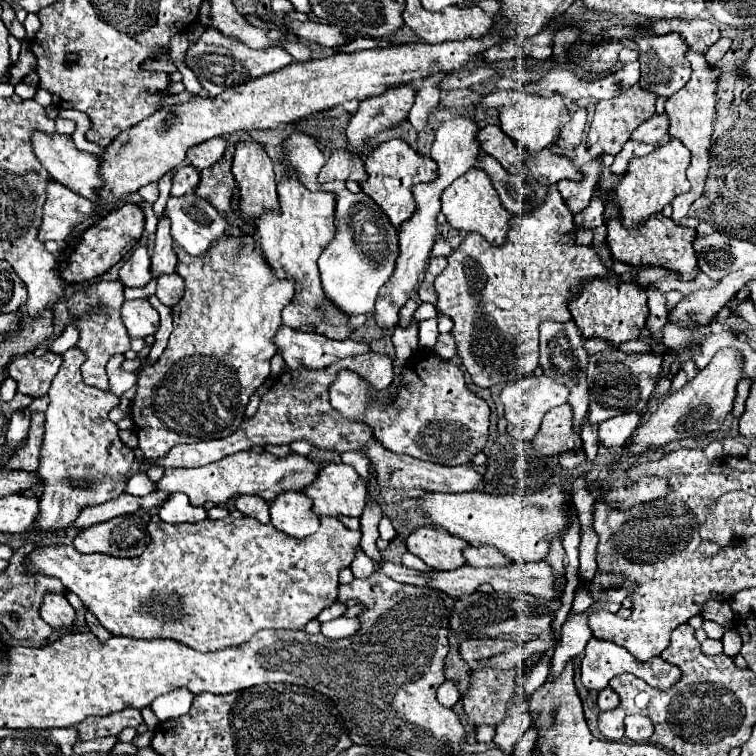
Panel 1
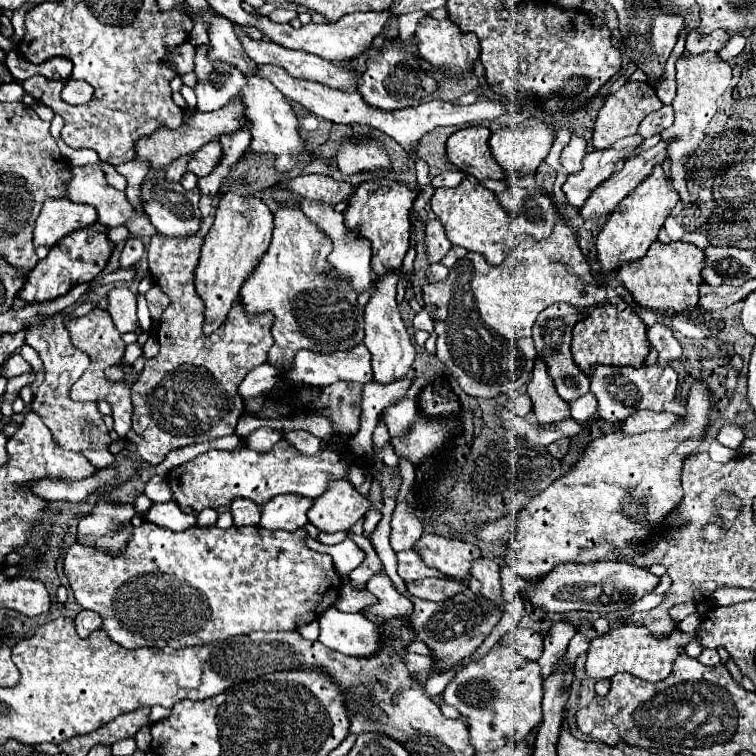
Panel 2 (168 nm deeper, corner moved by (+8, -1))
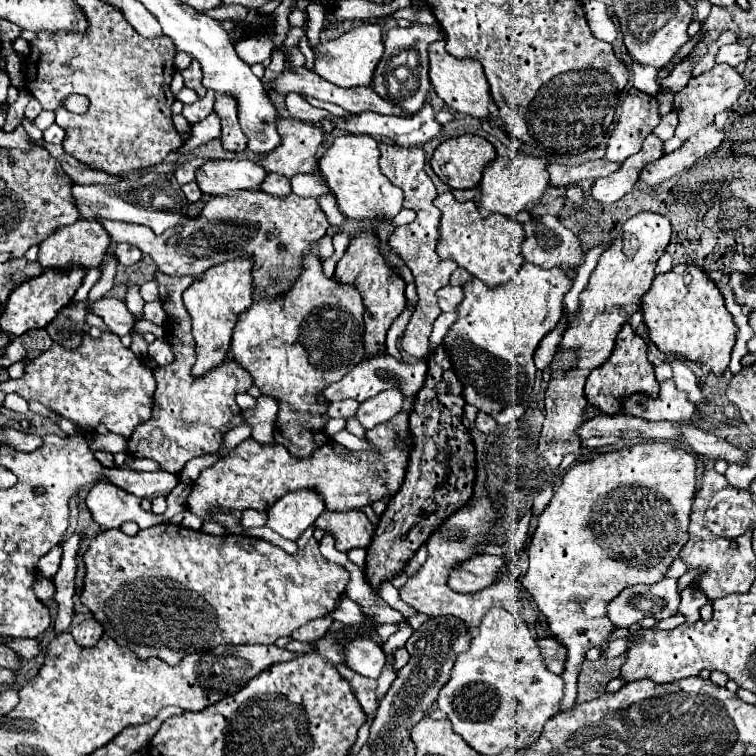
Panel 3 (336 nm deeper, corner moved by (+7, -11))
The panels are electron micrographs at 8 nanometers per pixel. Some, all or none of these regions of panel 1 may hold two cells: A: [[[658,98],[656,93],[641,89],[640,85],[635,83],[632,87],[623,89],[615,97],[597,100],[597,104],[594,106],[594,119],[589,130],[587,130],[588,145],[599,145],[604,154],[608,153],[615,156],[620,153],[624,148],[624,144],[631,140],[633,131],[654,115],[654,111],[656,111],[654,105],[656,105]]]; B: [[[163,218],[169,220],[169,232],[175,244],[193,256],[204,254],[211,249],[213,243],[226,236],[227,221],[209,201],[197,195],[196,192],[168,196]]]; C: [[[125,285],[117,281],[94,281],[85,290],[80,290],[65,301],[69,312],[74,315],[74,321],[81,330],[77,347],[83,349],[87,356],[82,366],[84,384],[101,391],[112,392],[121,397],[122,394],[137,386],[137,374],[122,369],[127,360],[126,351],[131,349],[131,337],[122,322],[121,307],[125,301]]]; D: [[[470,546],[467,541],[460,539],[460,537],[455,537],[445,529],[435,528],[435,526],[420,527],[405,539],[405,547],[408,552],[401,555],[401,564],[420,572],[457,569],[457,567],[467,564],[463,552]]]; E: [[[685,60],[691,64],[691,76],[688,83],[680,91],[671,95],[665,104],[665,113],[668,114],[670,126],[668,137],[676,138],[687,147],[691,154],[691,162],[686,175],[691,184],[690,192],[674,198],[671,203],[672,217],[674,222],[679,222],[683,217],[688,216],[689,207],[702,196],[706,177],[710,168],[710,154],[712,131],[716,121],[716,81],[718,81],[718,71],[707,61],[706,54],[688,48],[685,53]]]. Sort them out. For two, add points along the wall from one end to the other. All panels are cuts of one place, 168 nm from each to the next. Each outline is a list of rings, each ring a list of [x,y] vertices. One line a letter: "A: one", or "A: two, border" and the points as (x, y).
A: one
B: one
C: two, border (124, 354), (116, 353), (106, 362), (104, 368), (109, 391)
D: two, border (408, 552), (419, 556), (432, 569)
E: one

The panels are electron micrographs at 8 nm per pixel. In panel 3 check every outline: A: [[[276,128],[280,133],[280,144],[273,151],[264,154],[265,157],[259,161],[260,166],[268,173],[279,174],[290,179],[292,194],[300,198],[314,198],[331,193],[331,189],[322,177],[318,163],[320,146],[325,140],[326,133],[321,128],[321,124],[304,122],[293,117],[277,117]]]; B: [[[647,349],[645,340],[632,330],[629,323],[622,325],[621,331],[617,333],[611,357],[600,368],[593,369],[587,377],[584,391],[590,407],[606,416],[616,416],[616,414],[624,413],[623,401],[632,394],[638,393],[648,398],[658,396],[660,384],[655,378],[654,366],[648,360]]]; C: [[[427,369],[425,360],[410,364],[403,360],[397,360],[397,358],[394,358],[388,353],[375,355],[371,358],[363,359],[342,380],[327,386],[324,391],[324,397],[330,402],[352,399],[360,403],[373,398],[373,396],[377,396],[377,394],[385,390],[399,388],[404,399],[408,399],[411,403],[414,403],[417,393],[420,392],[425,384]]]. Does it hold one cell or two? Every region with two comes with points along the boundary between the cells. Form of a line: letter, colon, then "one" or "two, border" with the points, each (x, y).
A: two, border (321, 177), (314, 173), (302, 173), (289, 178)
B: one
C: one

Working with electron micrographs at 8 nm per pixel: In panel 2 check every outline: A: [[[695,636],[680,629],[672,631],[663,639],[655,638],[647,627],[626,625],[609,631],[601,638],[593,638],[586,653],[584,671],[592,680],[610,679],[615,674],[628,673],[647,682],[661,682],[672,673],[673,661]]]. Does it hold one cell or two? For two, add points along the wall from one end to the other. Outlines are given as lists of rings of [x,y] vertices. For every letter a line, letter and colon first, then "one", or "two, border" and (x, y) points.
A: one

